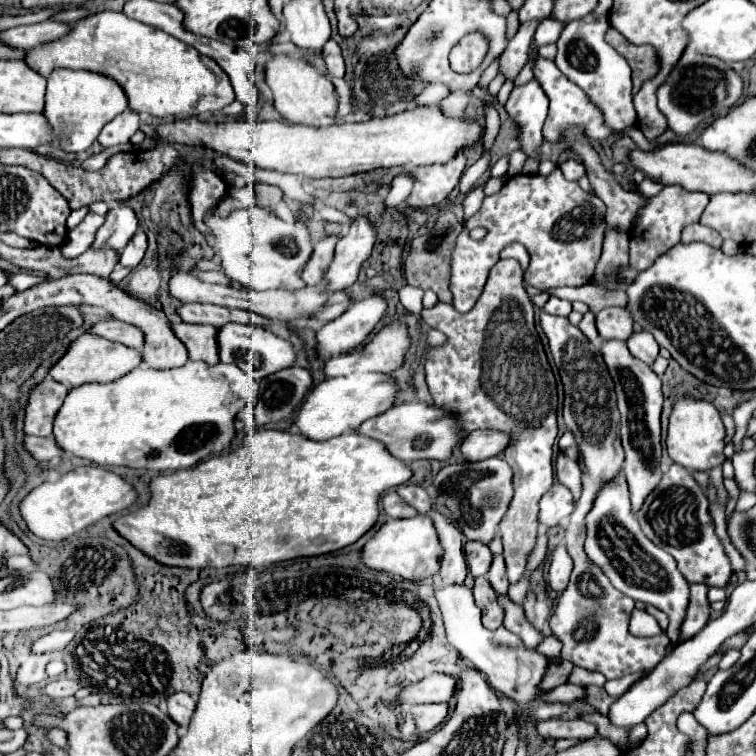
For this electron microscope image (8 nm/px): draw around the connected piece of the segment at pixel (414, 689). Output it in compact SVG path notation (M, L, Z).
M432 674L416 684L408 684L400 690L396 704L410 706L410 704L436 704L448 702L454 694L456 680L448 674Z

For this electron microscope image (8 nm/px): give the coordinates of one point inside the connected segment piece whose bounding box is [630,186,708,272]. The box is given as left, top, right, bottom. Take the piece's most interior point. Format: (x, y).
(660, 223)

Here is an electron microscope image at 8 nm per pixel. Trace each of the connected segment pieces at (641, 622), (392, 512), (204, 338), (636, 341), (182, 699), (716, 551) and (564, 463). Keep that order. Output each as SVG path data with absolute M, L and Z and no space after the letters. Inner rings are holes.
M634 610L630 616L630 632L634 636L656 636L662 634L662 628L646 610Z
M394 490L386 492L380 502L382 502L382 510L384 510L390 518L412 518L412 516L418 514L418 512L416 512L410 504L406 504Z
M172 324L174 334L184 342L190 360L200 360L206 364L218 364L218 346L216 346L216 328L200 324Z
M644 330L634 332L634 334L628 338L626 346L628 346L628 350L630 350L632 356L636 356L636 358L642 360L642 362L646 362L648 366L654 364L654 360L658 358L658 350L660 350L656 338L654 338L652 334L644 332Z
M176 692L168 698L168 714L179 726L178 735L182 737L186 732L190 719L194 713L194 704L190 694L186 692Z
M672 464L662 476L660 484L648 494L640 512L636 512L636 520L640 522L640 528L648 540L674 556L678 570L688 582L702 582L724 588L732 574L732 566L718 536L714 534L714 522L708 506L708 498L692 474L680 468L680 464Z
M570 446L566 448L564 452L558 454L558 460L556 460L556 476L558 480L568 486L574 494L574 500L580 498L580 490L582 490L582 484L580 484L580 468L578 468L578 448L576 446Z

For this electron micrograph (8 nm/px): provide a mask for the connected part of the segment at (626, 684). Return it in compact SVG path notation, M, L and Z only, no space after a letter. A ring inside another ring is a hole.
M638 672L634 673L634 676L628 676L628 678L618 678L618 680L608 680L606 682L606 686L604 686L604 690L610 694L610 696L622 696L636 680L641 679L646 676L648 673L646 672Z

